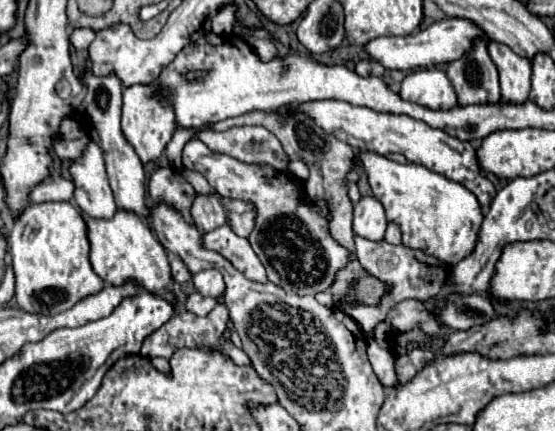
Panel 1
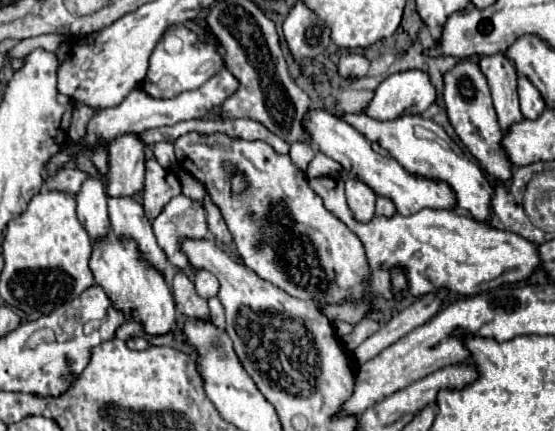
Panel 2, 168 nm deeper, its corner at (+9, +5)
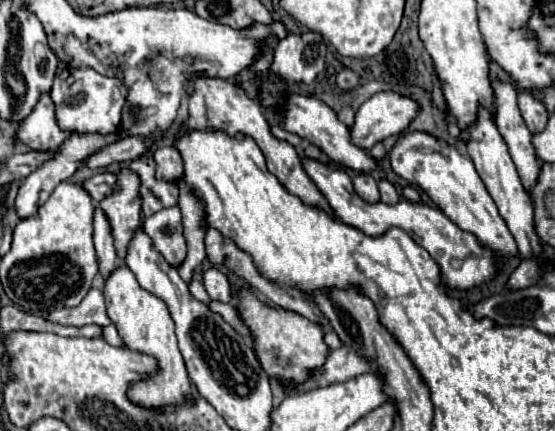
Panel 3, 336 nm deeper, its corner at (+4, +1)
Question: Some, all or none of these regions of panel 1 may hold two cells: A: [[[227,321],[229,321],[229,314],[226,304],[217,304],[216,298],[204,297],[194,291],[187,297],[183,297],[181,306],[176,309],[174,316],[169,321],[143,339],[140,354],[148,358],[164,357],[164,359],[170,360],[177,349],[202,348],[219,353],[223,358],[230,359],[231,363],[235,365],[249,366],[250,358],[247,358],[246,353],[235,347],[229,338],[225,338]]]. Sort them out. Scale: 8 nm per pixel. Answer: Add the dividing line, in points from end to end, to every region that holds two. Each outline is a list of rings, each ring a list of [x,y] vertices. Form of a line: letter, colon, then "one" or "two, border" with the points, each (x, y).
A: two, border (216, 303), (211, 311), (204, 316), (193, 314), (180, 306)

